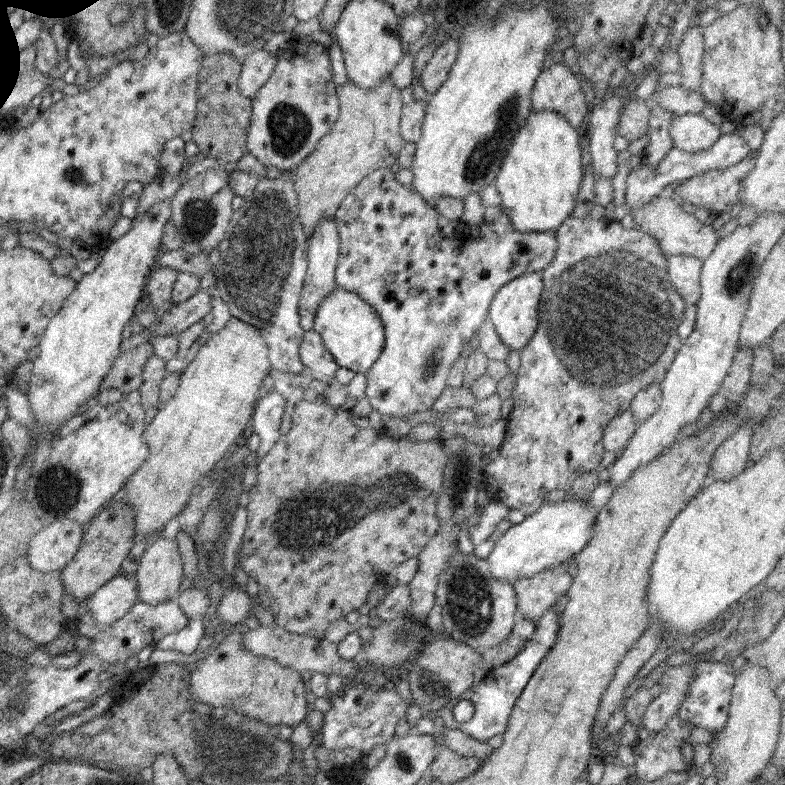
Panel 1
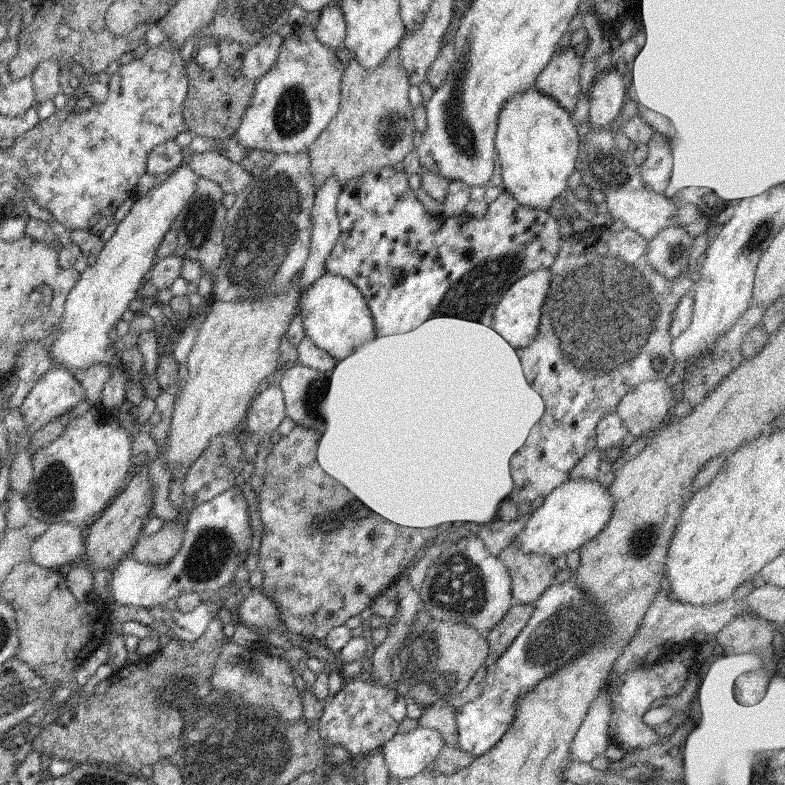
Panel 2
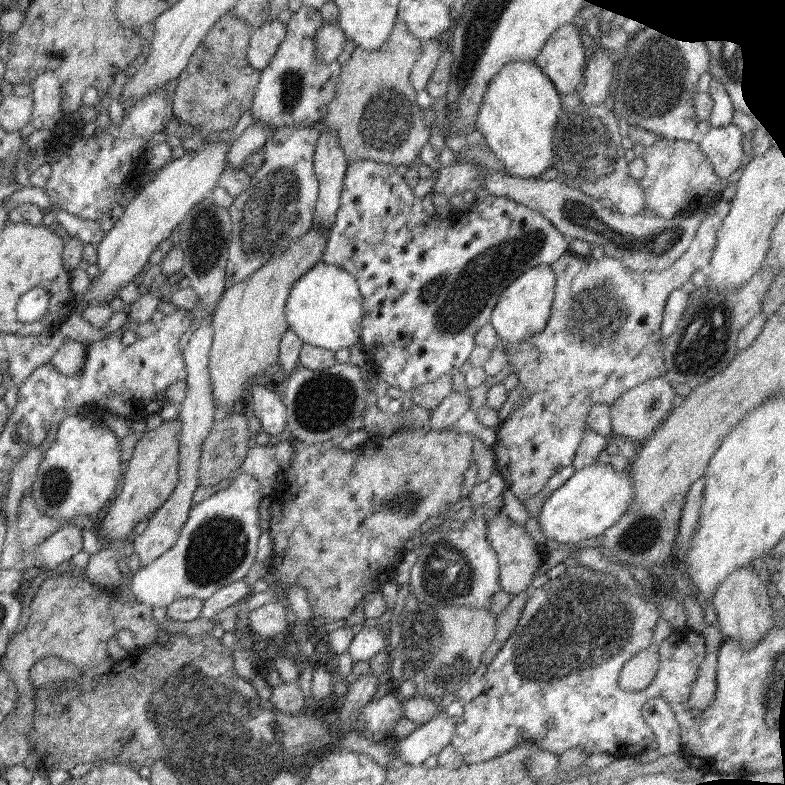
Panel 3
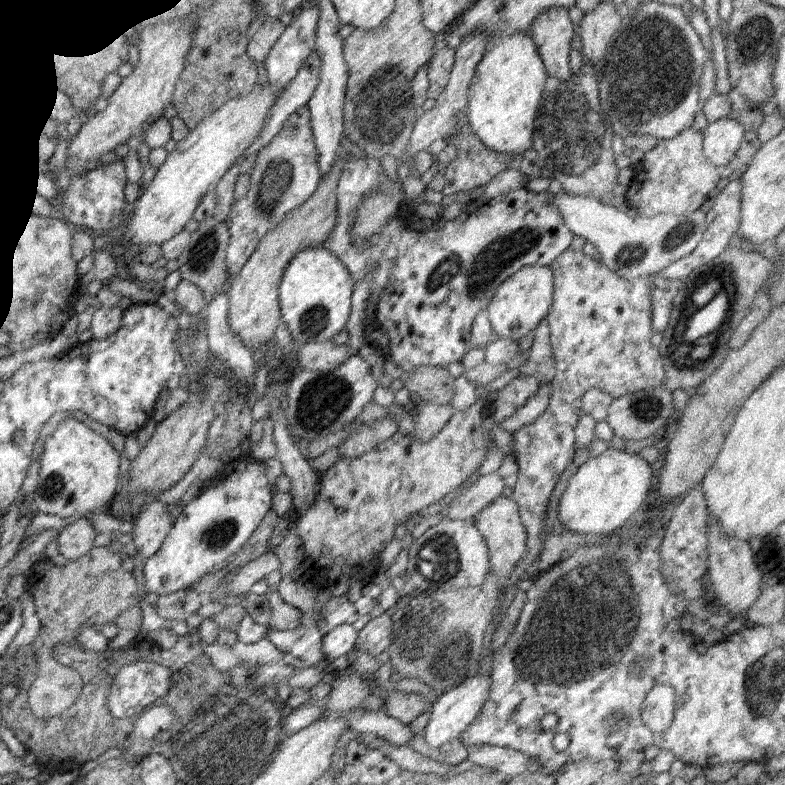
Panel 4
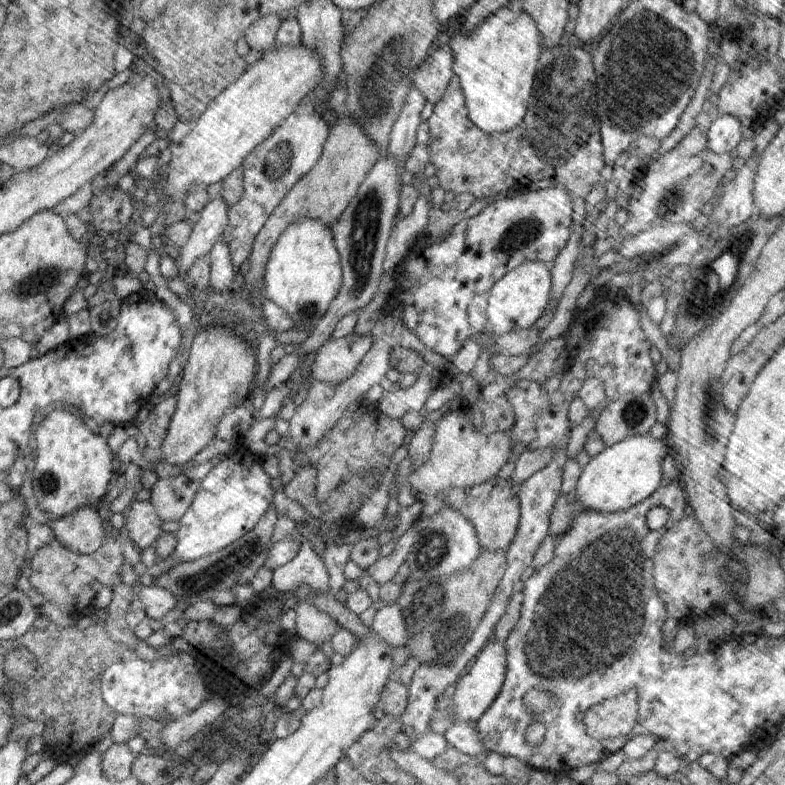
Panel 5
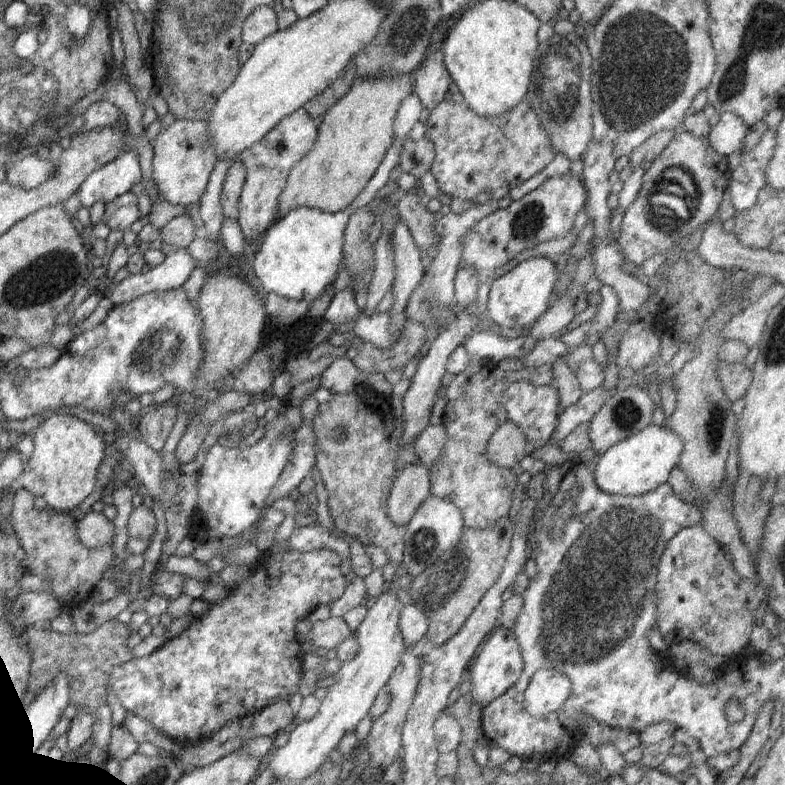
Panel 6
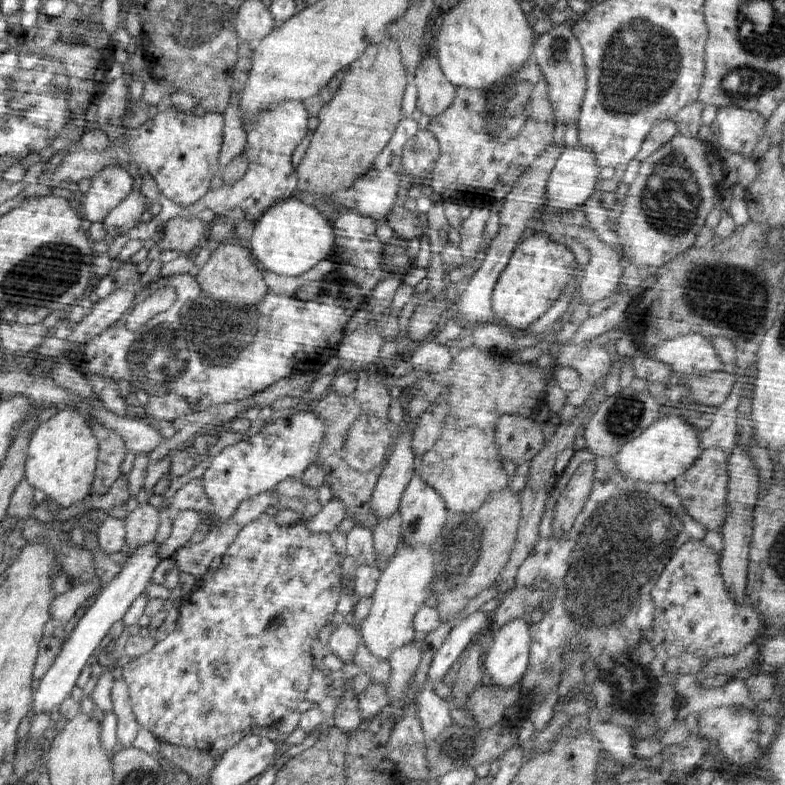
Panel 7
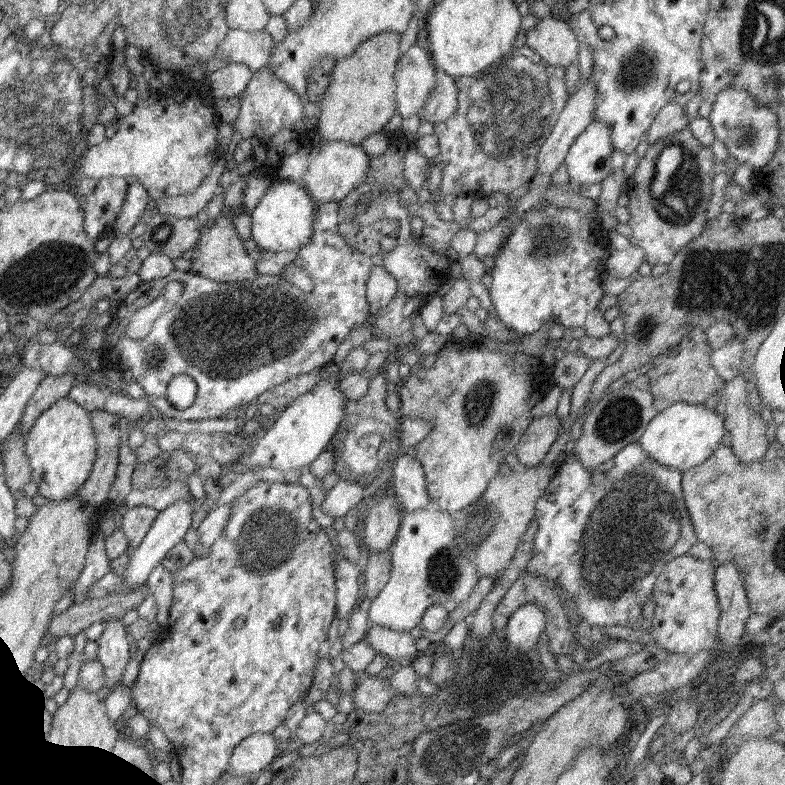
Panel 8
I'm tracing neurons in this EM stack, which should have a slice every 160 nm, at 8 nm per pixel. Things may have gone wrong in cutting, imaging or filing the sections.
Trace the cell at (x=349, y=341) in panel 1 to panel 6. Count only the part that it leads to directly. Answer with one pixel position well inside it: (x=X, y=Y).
(x=299, y=256)

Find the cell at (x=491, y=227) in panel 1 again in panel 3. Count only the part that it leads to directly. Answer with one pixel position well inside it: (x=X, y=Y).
(x=428, y=283)

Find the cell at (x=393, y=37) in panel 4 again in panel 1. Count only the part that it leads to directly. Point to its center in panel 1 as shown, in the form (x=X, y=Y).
(x=367, y=139)

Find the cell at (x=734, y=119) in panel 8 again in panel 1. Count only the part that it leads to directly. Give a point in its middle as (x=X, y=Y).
(x=643, y=185)

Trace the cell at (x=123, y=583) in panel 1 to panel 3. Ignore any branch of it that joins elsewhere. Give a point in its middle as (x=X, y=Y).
(x=218, y=546)

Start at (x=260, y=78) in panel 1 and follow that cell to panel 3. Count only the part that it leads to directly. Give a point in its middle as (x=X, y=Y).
(x=264, y=42)

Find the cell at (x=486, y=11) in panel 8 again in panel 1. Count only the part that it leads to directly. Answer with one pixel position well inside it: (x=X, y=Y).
(x=539, y=180)

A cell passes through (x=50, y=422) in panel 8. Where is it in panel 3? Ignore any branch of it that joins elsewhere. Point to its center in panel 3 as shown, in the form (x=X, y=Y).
(x=78, y=475)

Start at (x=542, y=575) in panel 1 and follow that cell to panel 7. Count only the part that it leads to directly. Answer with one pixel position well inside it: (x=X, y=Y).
(x=464, y=467)

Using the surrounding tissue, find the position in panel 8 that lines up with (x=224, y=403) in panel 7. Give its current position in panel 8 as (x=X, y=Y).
(x=224, y=403)

